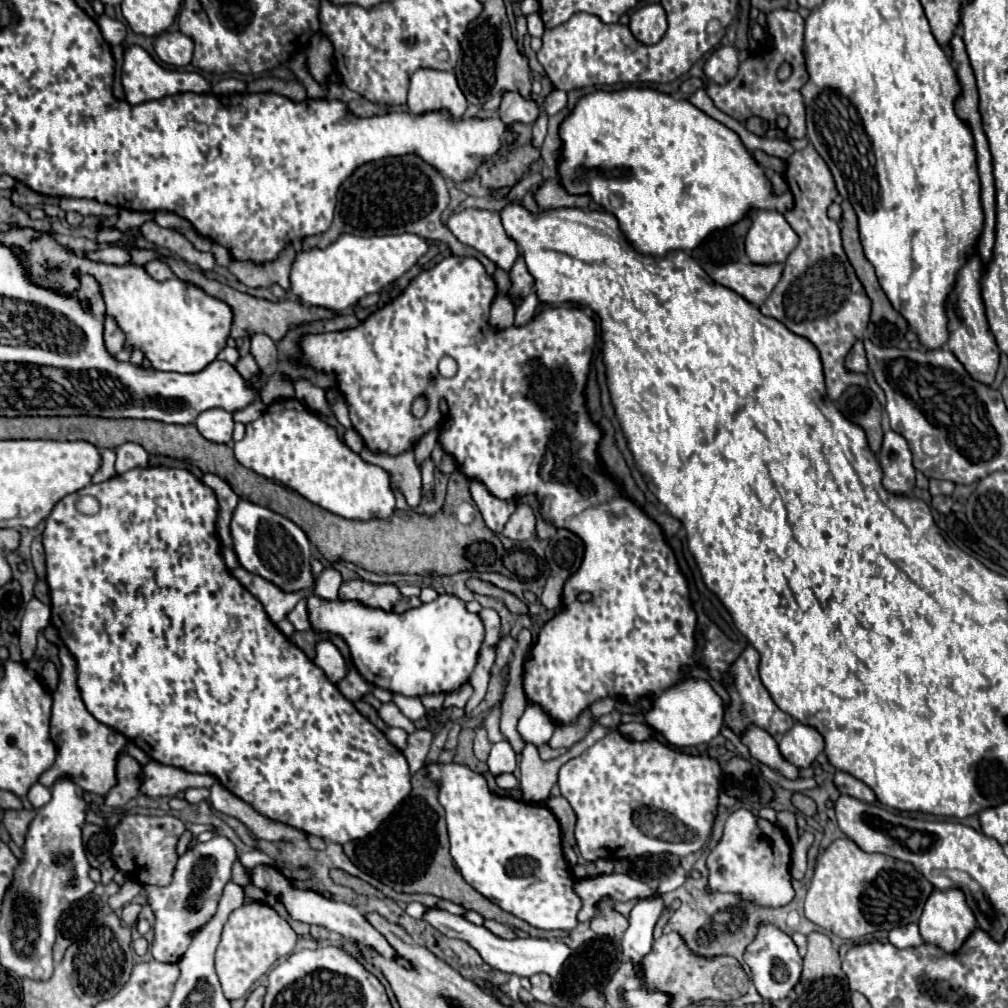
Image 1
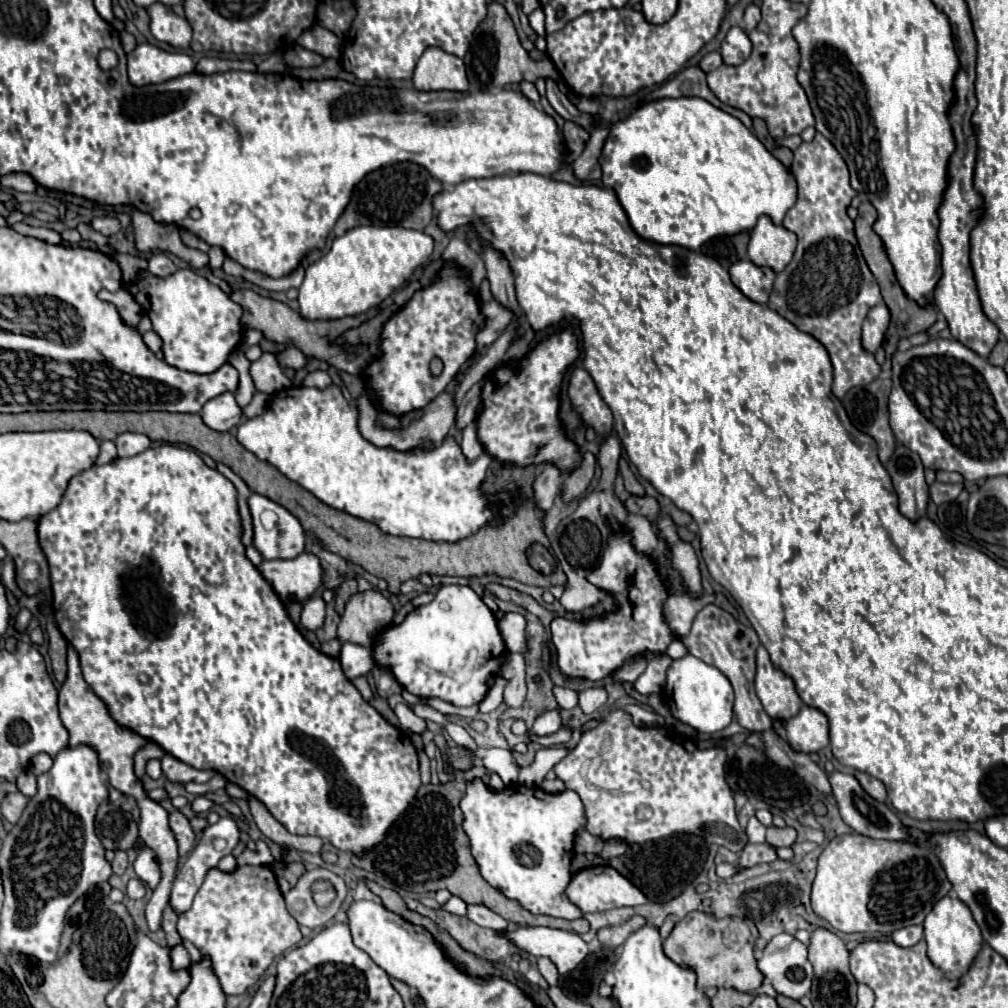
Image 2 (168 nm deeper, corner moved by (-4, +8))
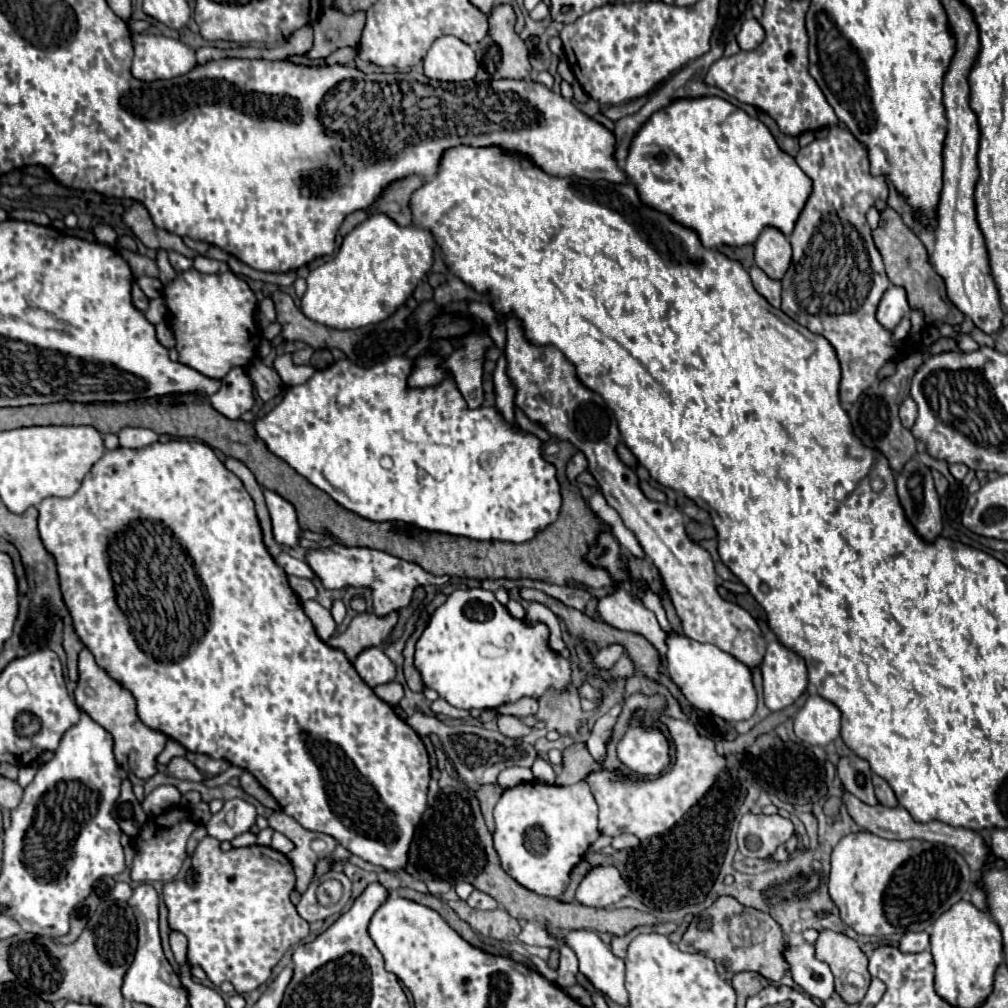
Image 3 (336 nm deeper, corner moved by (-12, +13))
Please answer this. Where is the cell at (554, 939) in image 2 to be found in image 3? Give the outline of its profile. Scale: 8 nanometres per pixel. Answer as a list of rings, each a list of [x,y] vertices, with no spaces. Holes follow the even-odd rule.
[[[552,931],[554,937],[564,939],[580,961],[580,973],[584,973],[592,985],[610,997],[614,1003],[628,1007],[628,991],[624,987],[624,961],[616,957],[610,947],[594,931],[572,931],[568,935]]]

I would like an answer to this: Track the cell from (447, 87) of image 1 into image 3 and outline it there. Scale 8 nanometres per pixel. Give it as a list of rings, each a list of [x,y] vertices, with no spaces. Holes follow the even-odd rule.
[[[440,37],[432,43],[424,57],[424,75],[438,81],[474,79],[478,61],[470,45],[458,37]]]

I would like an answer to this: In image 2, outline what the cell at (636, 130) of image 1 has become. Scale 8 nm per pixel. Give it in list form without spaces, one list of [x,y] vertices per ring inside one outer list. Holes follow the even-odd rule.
[[[696,96],[652,100],[652,102],[646,102],[646,104],[638,106],[636,110],[632,110],[632,114],[622,116],[616,122],[612,122],[610,134],[604,142],[602,156],[600,156],[598,162],[602,166],[602,184],[616,192],[622,208],[626,210],[626,216],[630,220],[630,226],[634,228],[634,232],[638,236],[642,236],[644,240],[650,240],[650,242],[656,242],[656,244],[676,244],[676,246],[684,246],[688,250],[698,250],[706,240],[710,240],[714,236],[738,234],[738,232],[744,232],[744,230],[752,230],[758,216],[762,216],[762,214],[768,214],[774,220],[774,224],[782,224],[782,218],[784,218],[786,210],[796,200],[796,180],[788,172],[788,168],[784,168],[782,162],[776,160],[738,118],[722,112],[720,108],[716,108],[710,102],[706,102],[702,98],[696,98]]]

